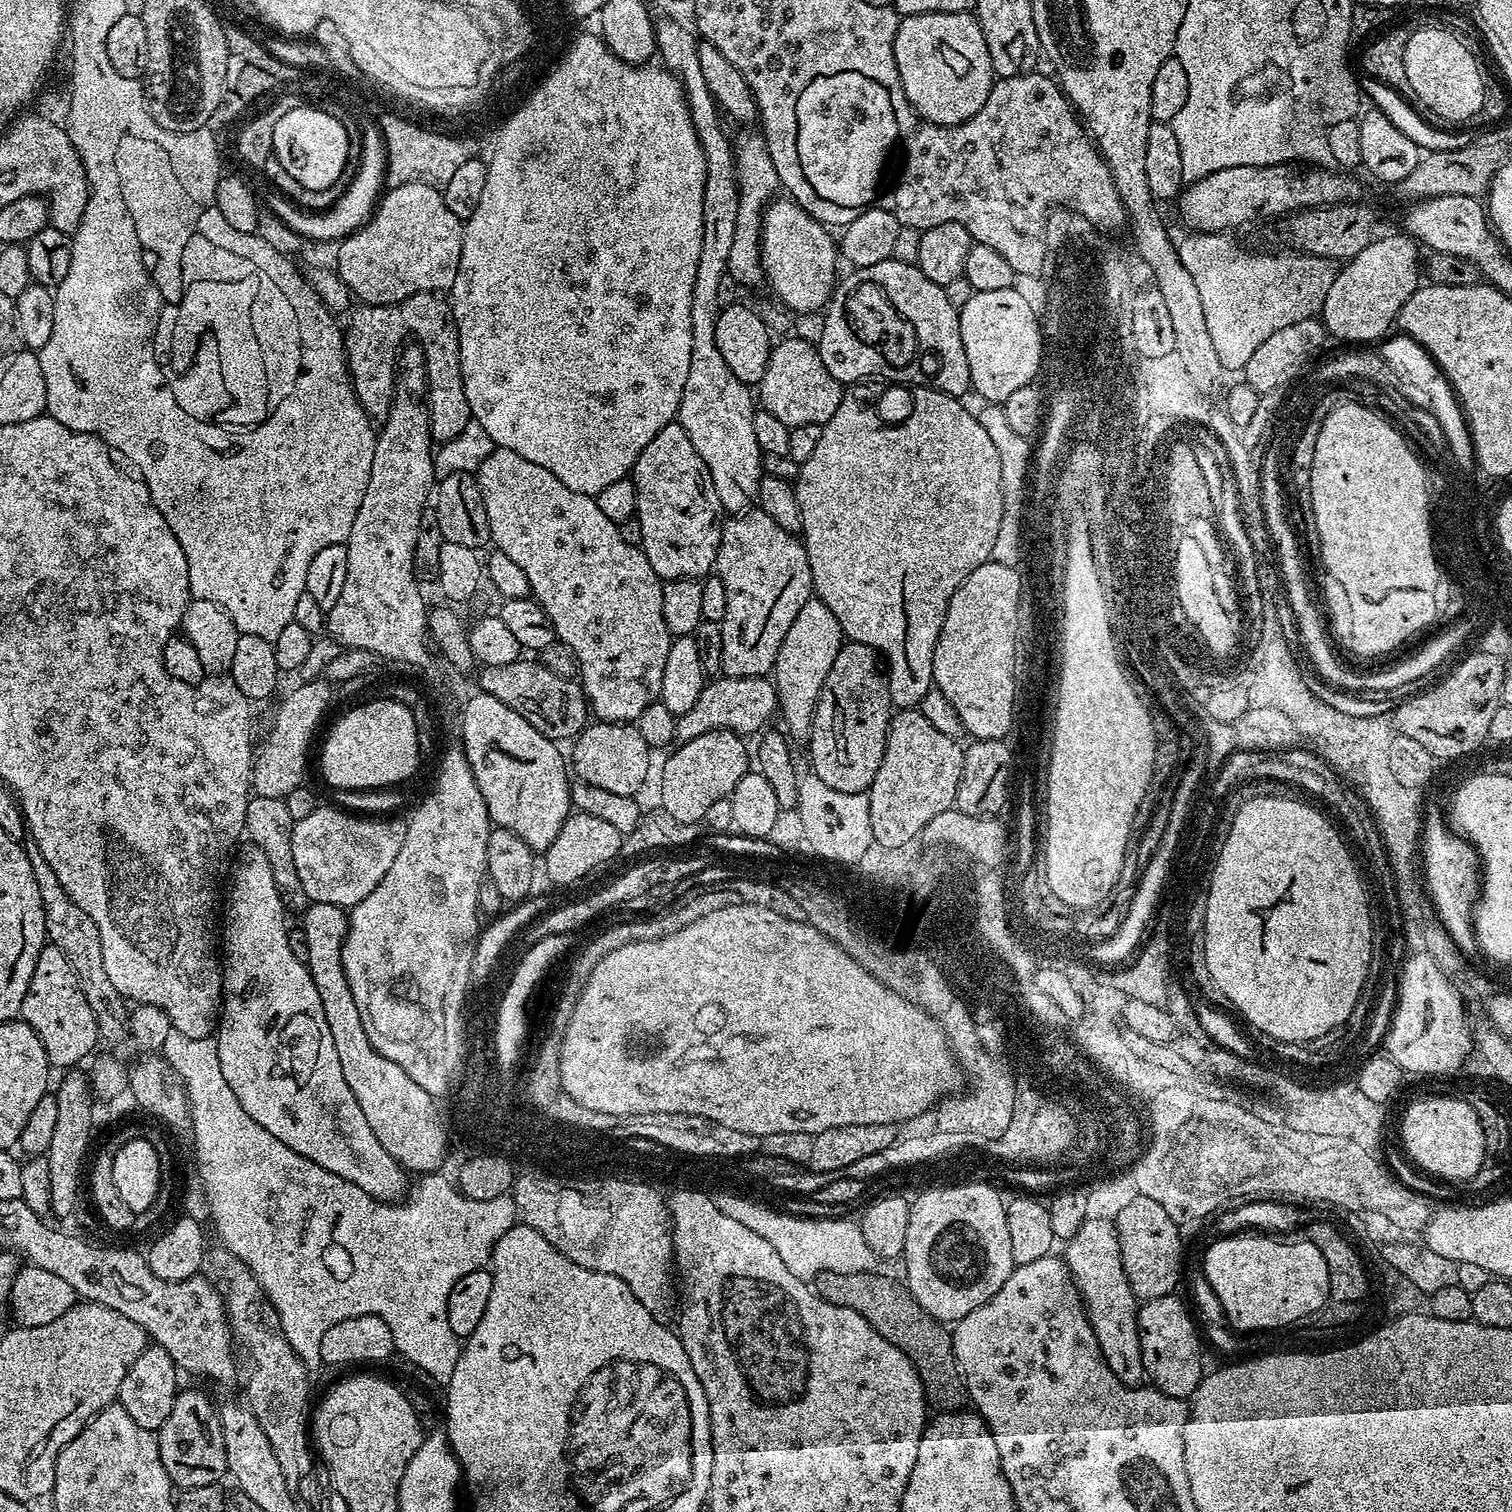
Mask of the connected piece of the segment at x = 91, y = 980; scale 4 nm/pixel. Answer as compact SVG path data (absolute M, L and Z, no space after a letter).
M32 837L23 841L24 853L30 862L34 873L34 880L38 885L43 908L43 924L47 941L62 951L71 969L75 971L78 984L85 995L86 1002L95 1016L95 1024L99 1028L99 1037L104 1041L118 1042L127 1037L129 1005L121 993L115 989L110 977L107 976L105 962L102 955L102 944L98 933L98 926L94 925L90 916L73 899L66 894L65 887L58 880L58 876L51 869L50 864L42 856L38 844Z

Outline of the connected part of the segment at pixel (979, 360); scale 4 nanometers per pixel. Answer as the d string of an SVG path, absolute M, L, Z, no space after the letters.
M1015 287L1006 290L973 292L970 302L958 309L962 346L966 346L966 362L970 362L972 388L984 402L1002 402L1014 394L1014 390L1033 383L1036 371L1041 371L1040 355L1046 340L1041 333L1041 321L1032 304L1016 292Z

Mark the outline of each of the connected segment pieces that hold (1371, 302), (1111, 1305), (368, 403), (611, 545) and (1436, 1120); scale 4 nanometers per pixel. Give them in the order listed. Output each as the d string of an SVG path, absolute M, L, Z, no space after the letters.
M1407 234L1401 236L1384 236L1376 238L1372 244L1366 246L1356 257L1347 261L1337 271L1334 282L1324 299L1322 319L1329 337L1340 340L1353 340L1353 345L1360 346L1363 340L1376 340L1389 335L1388 327L1397 323L1400 311L1405 302L1413 296L1422 284L1421 249L1417 241Z
M1104 1218L1086 1219L1078 1234L1066 1241L1063 1248L1062 1259L1072 1273L1081 1300L1085 1302L1085 1311L1098 1339L1103 1360L1123 1385L1139 1387L1145 1379L1140 1328L1137 1326L1139 1305L1122 1266L1115 1223Z
M419 292L397 304L360 304L351 309L351 314L348 328L346 324L343 329L344 356L348 360L348 373L352 375L352 389L364 411L373 418L387 416L388 408L392 405L396 357L405 341L415 338L424 352L424 361L428 371L426 403L432 418L432 439L436 442L459 441L462 430L466 430L466 426L472 420L472 411L466 402L466 386L462 386L460 343L456 323L452 317L451 303L443 295L435 292Z
M493 447L490 458L486 458L486 462L482 462L482 466L476 469L475 473L476 481L478 486L482 490L482 502L486 502L486 518L490 522L490 534L492 535L491 543L502 554L506 554L516 565L522 566L522 570L526 574L526 578L530 582L530 593L536 601L542 606L542 610L546 610L546 614L550 618L550 622L555 628L556 637L561 642L567 645L569 651L573 655L573 659L576 663L577 671L580 670L580 676L578 676L580 684L585 691L586 700L589 705L591 713L599 720L605 723L629 723L634 722L638 717L641 716L641 712L646 710L646 706L655 703L659 697L662 686L663 671L666 668L666 659L669 653L669 646L672 641L672 637L669 631L666 630L665 619L662 618L662 581L658 574L654 574L654 566L650 566L650 562L646 558L643 548L630 545L629 542L624 541L622 534L620 533L620 525L610 522L610 518L606 518L606 514L602 514L602 510L598 510L595 499L587 496L586 494L578 494L572 492L570 486L562 486L562 482L558 482L558 478L554 478L554 474L550 474L550 470L546 470L546 466L537 466L534 462L526 462L526 458L522 458L522 454L514 454L514 450L506 450L505 448Z
M1428 1096L1425 1100L1416 1100L1405 1110L1404 1121L1398 1126L1398 1133L1407 1159L1429 1177L1439 1178L1444 1182L1451 1182L1450 1180L1471 1180L1472 1182L1485 1167L1486 1153L1482 1122L1478 1122L1478 1114L1474 1114L1471 1103L1467 1099L1455 1100L1452 1096Z

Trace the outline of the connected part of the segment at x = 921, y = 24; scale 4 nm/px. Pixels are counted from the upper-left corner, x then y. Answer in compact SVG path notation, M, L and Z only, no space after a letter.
M970 12L903 17L894 38L894 58L910 106L931 124L966 122L982 108L994 83L986 38Z

